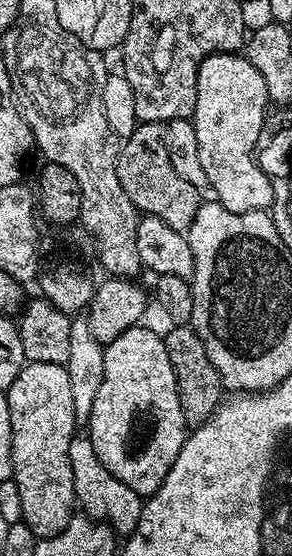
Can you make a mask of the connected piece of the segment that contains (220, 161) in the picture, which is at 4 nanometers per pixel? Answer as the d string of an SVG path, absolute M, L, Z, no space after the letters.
M243 54L207 55L200 62L196 108L191 117L197 131L198 156L208 178L207 186L216 194L215 202L234 213L262 211L272 206L274 189L258 158L258 144L266 131L264 106L269 103L262 73Z

